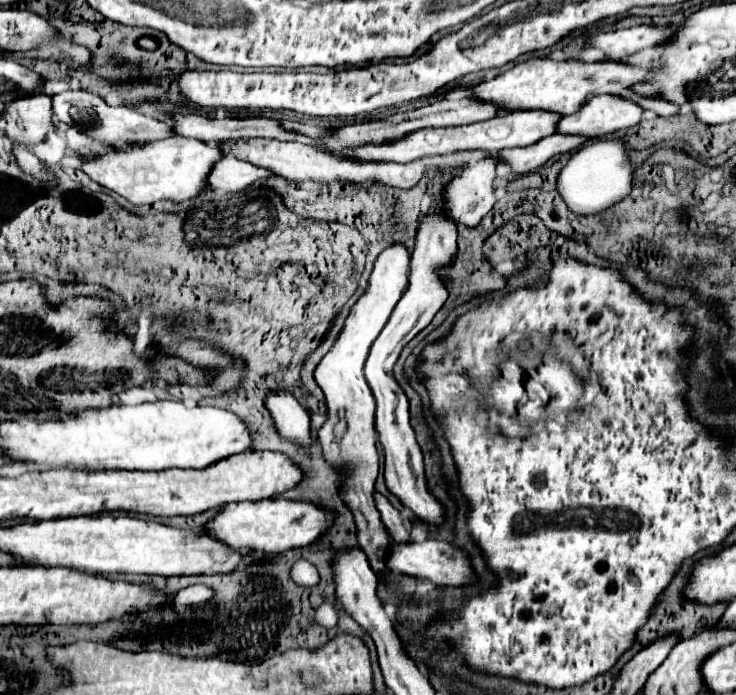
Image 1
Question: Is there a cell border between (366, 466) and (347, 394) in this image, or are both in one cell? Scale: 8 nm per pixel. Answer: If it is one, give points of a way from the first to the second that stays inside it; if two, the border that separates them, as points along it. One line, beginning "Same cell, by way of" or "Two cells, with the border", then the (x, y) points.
Same cell, by way of (350, 451), (352, 434)

